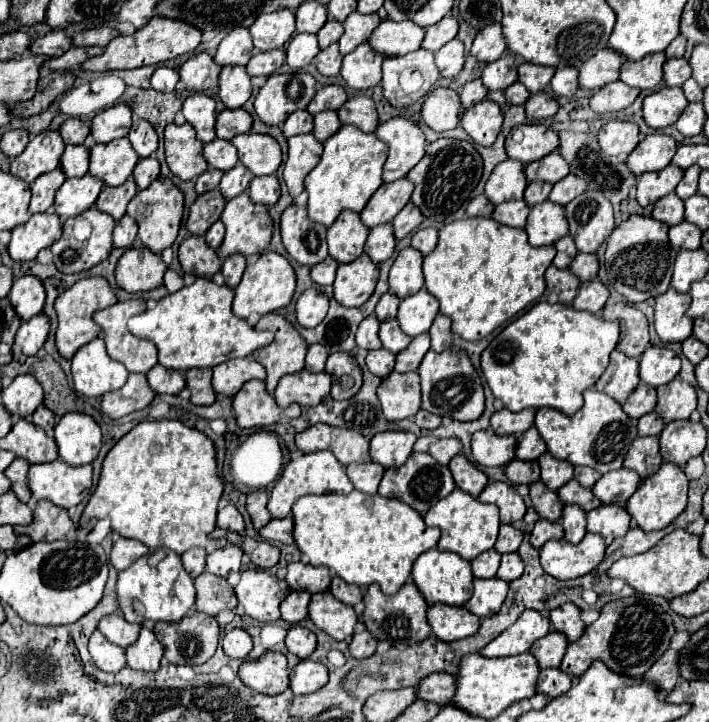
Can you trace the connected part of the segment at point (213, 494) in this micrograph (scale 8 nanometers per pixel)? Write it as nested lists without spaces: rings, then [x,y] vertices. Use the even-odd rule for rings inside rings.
[[[144,420],[120,438],[104,458],[100,482],[82,512],[80,524],[86,526],[90,518],[110,518],[112,530],[124,538],[140,540],[150,550],[170,548],[176,554],[184,554],[194,546],[207,548],[213,543],[210,532],[216,528],[216,510],[222,492],[224,482],[216,470],[214,442],[206,434],[178,420]]]

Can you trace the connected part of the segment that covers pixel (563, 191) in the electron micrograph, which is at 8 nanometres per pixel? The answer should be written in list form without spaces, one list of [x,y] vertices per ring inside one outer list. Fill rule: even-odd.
[[[568,174],[564,180],[554,184],[554,188],[550,192],[550,200],[564,206],[566,202],[574,200],[576,196],[580,196],[584,190],[586,190],[586,180],[574,176],[574,174]]]

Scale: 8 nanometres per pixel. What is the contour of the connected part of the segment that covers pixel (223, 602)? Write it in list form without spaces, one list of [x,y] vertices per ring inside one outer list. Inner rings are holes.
[[[202,572],[196,578],[196,610],[218,616],[222,610],[234,610],[236,608],[236,596],[234,588],[228,584],[226,578],[218,578],[210,572]]]

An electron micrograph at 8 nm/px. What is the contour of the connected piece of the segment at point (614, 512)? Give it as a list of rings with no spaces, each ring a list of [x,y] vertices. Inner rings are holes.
[[[602,504],[588,514],[588,532],[600,534],[608,540],[624,536],[630,528],[630,514],[624,504]]]

